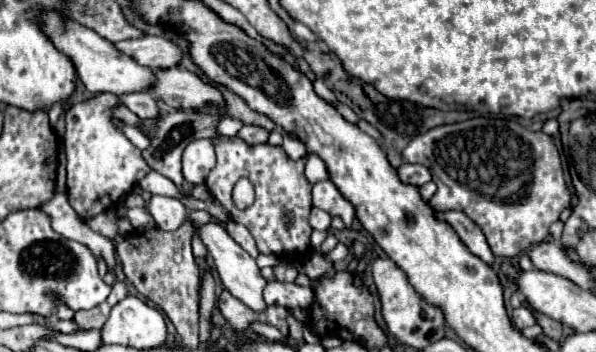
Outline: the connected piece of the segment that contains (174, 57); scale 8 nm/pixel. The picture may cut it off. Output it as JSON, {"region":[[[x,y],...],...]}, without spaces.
{"region":[[[138,37],[138,39],[126,39],[126,41],[118,41],[114,43],[114,47],[132,57],[134,61],[138,61],[144,67],[150,69],[166,69],[166,67],[174,67],[180,61],[180,47],[168,39],[162,37]]]}

